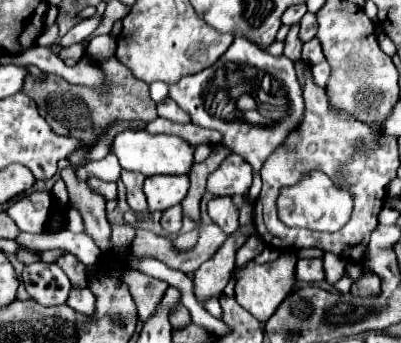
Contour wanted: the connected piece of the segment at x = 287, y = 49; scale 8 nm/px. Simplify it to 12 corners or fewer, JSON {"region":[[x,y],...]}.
{"region":[[300,23],[290,25],[284,55],[300,61],[302,41]]}

